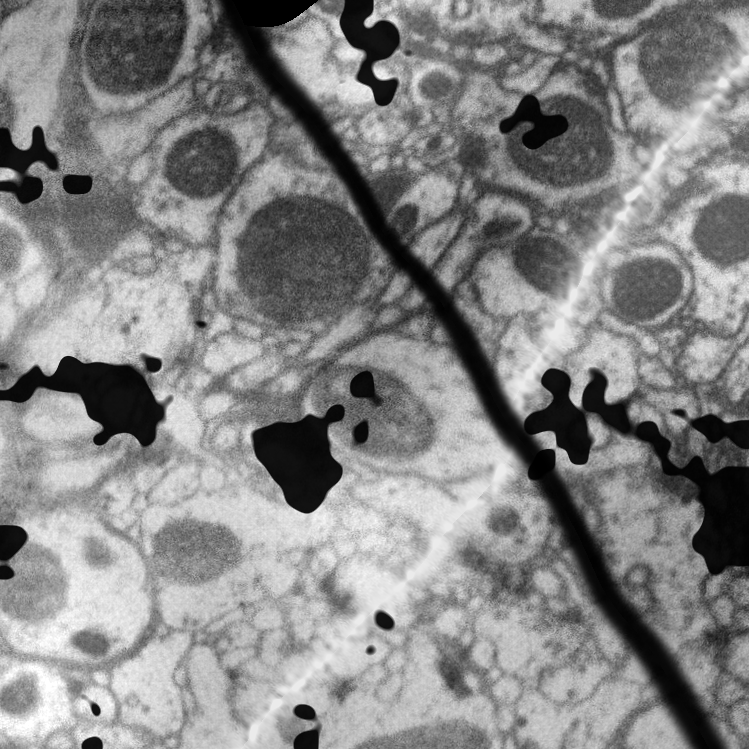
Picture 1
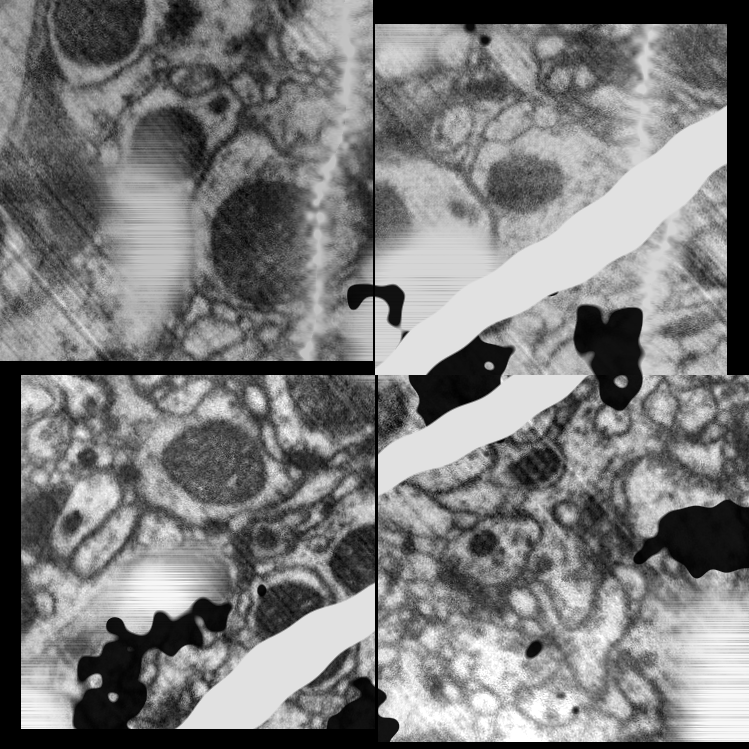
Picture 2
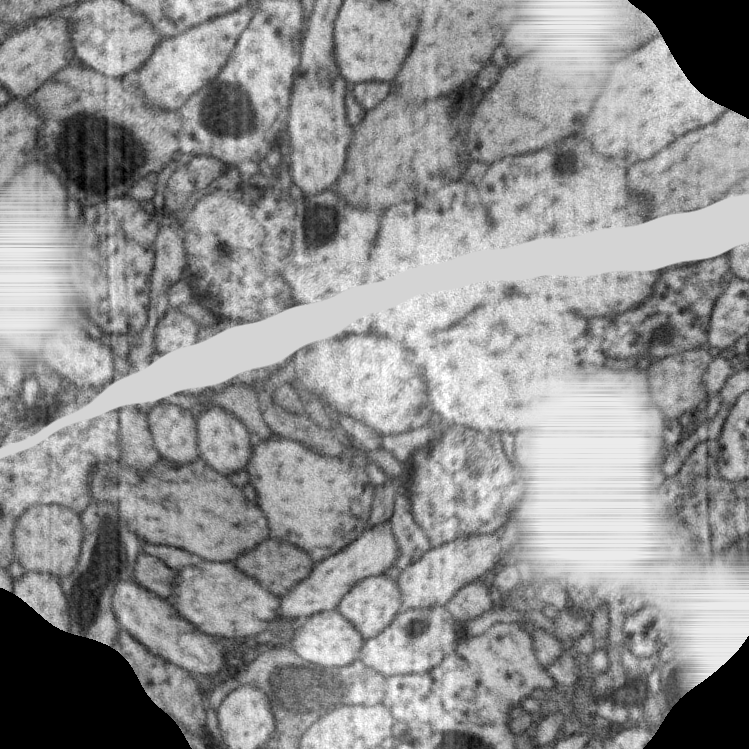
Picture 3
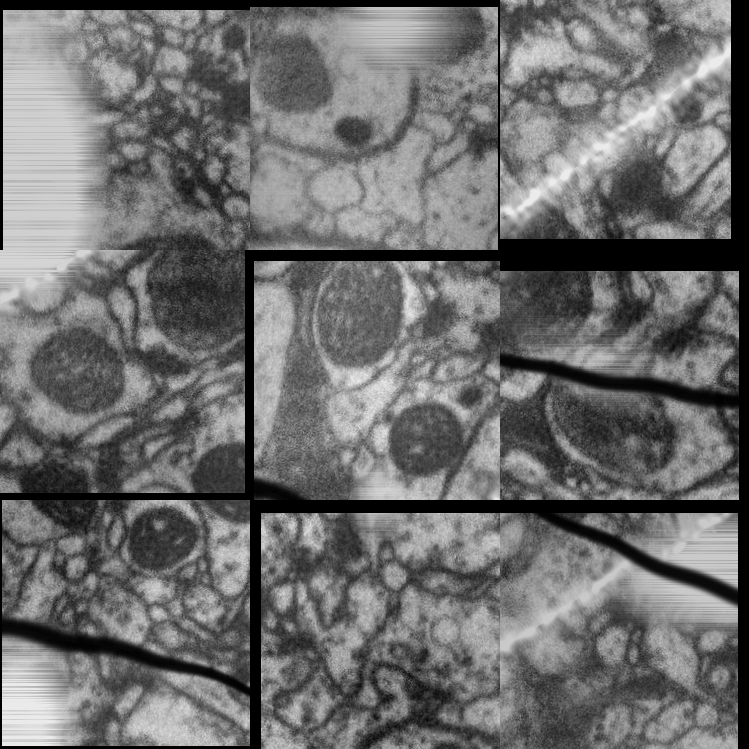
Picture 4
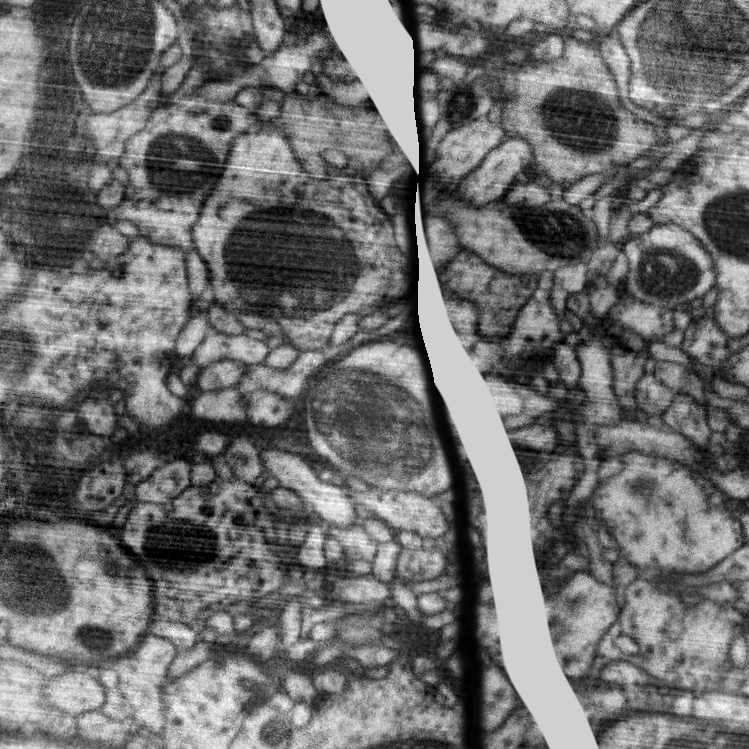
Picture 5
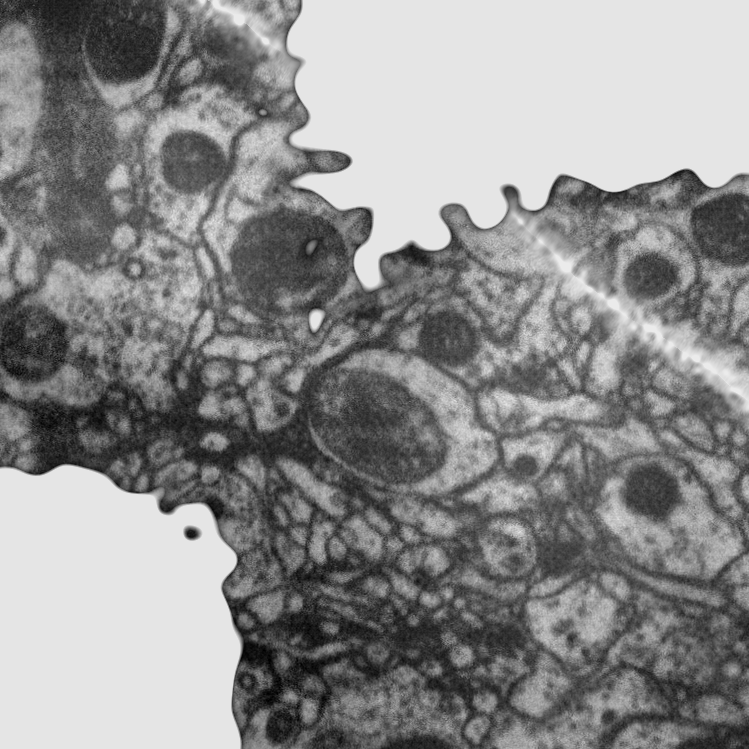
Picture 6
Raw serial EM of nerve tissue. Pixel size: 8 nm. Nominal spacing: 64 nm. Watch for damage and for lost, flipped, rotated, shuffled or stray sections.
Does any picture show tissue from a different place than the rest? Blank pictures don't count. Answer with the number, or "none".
3

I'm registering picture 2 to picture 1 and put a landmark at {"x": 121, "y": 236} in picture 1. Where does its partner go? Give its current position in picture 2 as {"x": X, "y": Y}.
{"x": 99, "y": 223}

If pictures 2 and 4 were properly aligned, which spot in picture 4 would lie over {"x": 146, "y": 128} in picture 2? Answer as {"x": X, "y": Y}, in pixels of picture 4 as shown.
{"x": 402, "y": 430}

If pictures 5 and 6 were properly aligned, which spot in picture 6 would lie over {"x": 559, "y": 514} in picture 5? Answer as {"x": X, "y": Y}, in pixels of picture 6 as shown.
{"x": 567, "y": 523}

